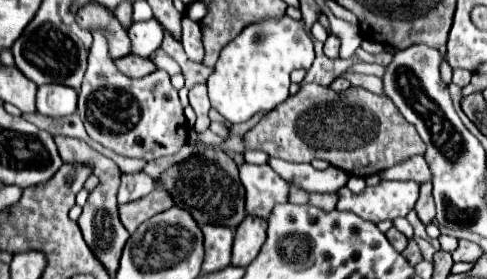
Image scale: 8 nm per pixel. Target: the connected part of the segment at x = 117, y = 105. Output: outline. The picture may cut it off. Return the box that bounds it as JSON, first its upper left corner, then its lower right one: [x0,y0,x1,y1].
[78,31,188,161]

